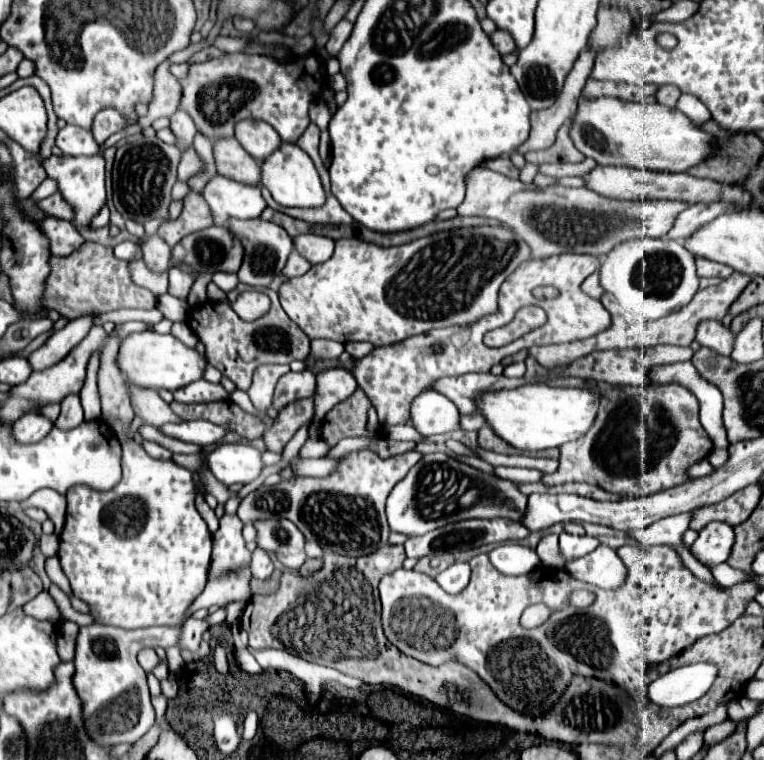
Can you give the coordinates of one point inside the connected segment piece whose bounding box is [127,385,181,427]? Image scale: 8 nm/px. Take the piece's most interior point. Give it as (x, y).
(148, 405)

